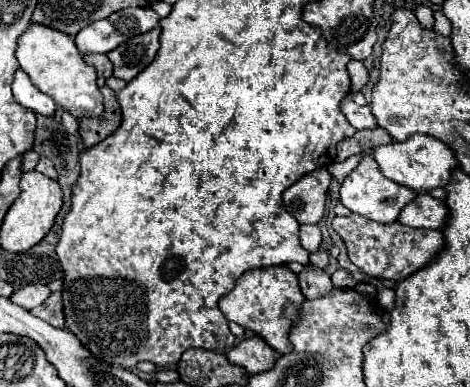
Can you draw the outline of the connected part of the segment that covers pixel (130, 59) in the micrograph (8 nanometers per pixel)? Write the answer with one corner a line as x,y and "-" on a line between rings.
152,28
140,36
134,36
108,52
108,58
114,64
114,76
130,82
138,76
156,56
160,46
160,28

